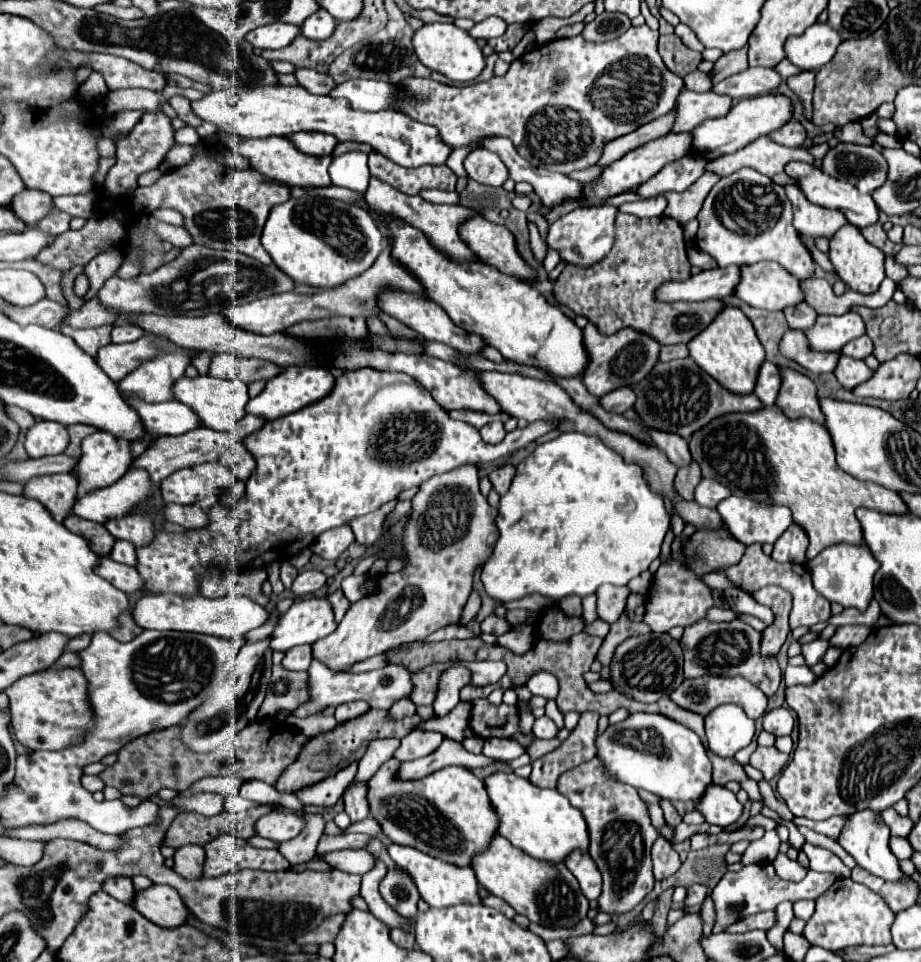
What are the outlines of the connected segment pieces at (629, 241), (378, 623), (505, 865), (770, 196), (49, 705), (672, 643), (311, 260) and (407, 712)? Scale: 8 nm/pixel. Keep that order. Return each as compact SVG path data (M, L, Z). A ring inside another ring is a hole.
M618 212L614 226L616 240L610 256L602 264L586 270L566 266L554 284L554 298L568 306L576 316L588 318L600 334L610 336L622 328L634 328L636 332L654 338L658 344L688 344L714 320L722 310L722 302L664 304L656 300L658 286L668 281L684 281L692 275L682 226L668 216L638 218L624 212Z
M460 466L456 470L432 476L420 486L420 492L412 498L412 506L414 512L404 532L408 568L398 574L380 576L380 586L376 594L354 602L336 630L330 636L312 644L314 660L326 664L334 672L348 672L356 662L394 650L406 642L426 638L438 628L460 622L460 614L472 592L472 574L490 558L490 552L498 540L498 528L494 524L496 510L488 506L486 498L478 490L478 468Z
M492 836L488 848L472 858L472 870L480 886L490 894L506 900L518 914L526 916L530 922L554 928L574 926L578 920L586 918L588 900L578 888L578 880L564 864L550 864L544 860L534 860L526 852L518 852L506 838Z
M742 168L720 178L704 200L698 222L700 228L696 242L704 252L716 258L718 266L748 266L762 260L772 260L800 280L814 274L814 260L792 226L792 204L786 198L784 188L752 168ZM722 216L730 216L730 224L736 224L736 230L734 226L726 228Z
M78 668L44 670L14 682L6 694L10 696L12 726L16 738L28 750L62 750L78 740L92 728L92 708L86 694L86 678Z
M650 632L646 636L628 638L616 648L614 660L610 664L610 682L614 690L646 704L656 702L662 696L670 696L670 692L674 692L682 680L682 648L680 642L670 634Z
M308 194L290 198L270 210L262 232L262 244L274 264L298 284L334 288L366 272L374 264L384 248L384 234L364 208Z
M404 696L400 700L396 700L390 708L390 718L392 720L398 720L398 718L404 718L404 716L414 716L416 714L416 706L414 702L410 700L410 696Z

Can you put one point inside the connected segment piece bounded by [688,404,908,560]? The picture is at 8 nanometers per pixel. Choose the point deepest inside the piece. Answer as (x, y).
(764, 455)

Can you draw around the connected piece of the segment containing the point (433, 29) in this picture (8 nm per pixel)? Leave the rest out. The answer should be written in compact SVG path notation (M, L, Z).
M440 22L424 24L420 30L414 32L414 50L426 68L436 70L456 82L474 80L486 66L486 58L476 40L468 32L456 28L454 24L440 24Z

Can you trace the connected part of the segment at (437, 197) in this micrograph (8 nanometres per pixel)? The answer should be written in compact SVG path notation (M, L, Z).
M422 190L418 196L426 198L428 202L438 202L438 204L458 204L458 194L456 192L444 192L444 190Z

